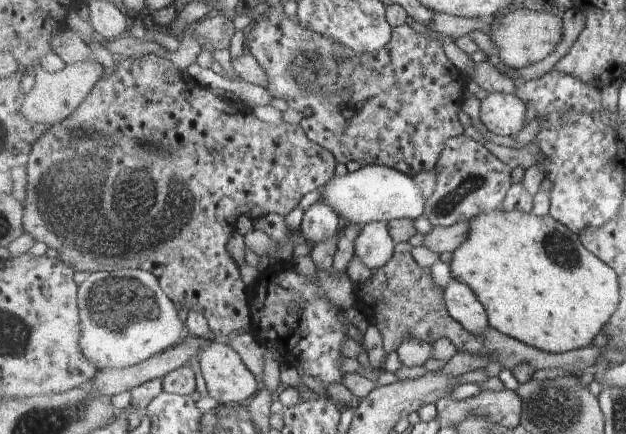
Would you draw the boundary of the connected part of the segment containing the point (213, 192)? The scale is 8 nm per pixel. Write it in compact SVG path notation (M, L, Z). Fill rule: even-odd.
M151 53L144 57L123 59L116 62L115 65L116 69L111 74L104 73L103 69L103 78L93 86L91 94L77 107L77 110L73 110L71 116L51 124L49 129L42 132L37 139L39 142L35 146L29 167L25 231L31 233L38 241L47 241L49 247L60 253L61 259L72 265L75 270L84 270L87 274L97 272L97 268L145 268L145 270L153 272L159 278L161 288L164 288L169 298L176 304L176 310L184 306L188 311L202 312L209 321L212 336L217 339L225 340L228 336L233 337L251 332L253 320L248 296L249 287L245 285L245 282L240 281L239 266L229 254L228 249L228 242L232 238L233 230L235 230L241 216L263 217L267 214L289 216L293 210L297 210L297 205L301 204L304 196L322 188L322 186L309 186L307 184L309 180L321 182L321 180L327 180L333 176L336 156L323 144L319 144L309 137L300 123L284 122L275 125L261 121L259 118L255 118L253 113L243 111L237 102L223 96L215 96L209 87L201 85L190 75L175 77L173 80L172 71L176 71L178 66L169 62L165 56Z

